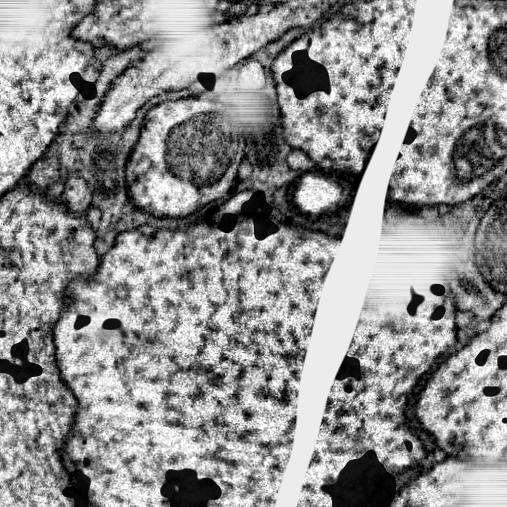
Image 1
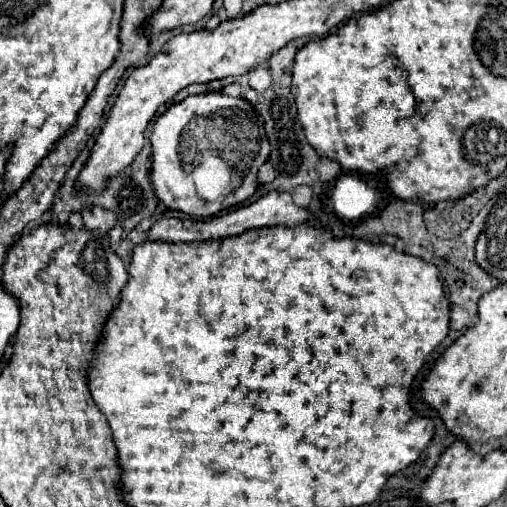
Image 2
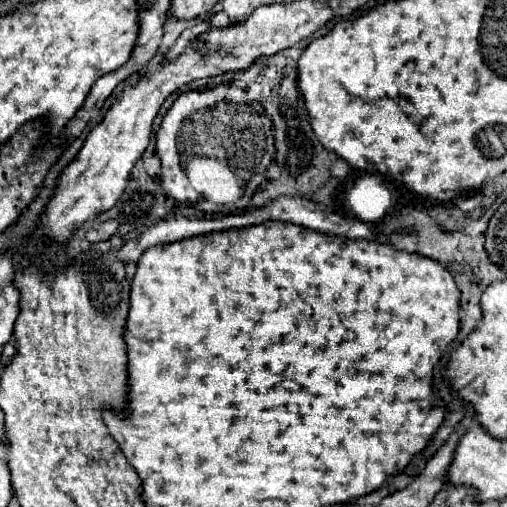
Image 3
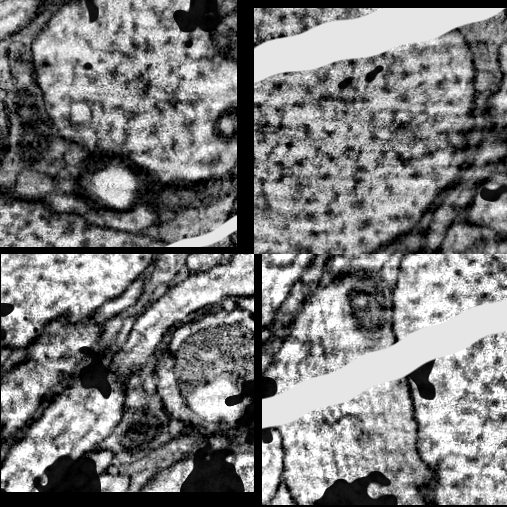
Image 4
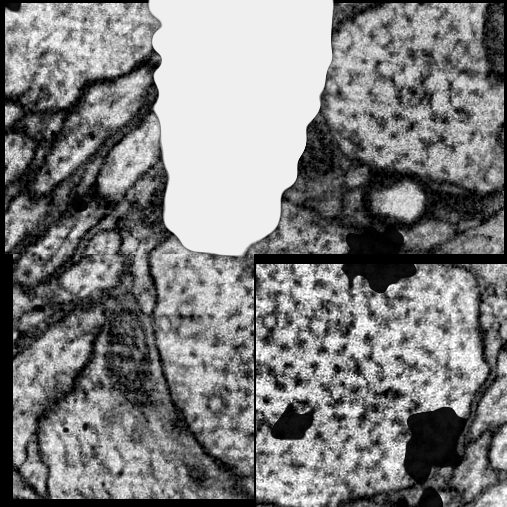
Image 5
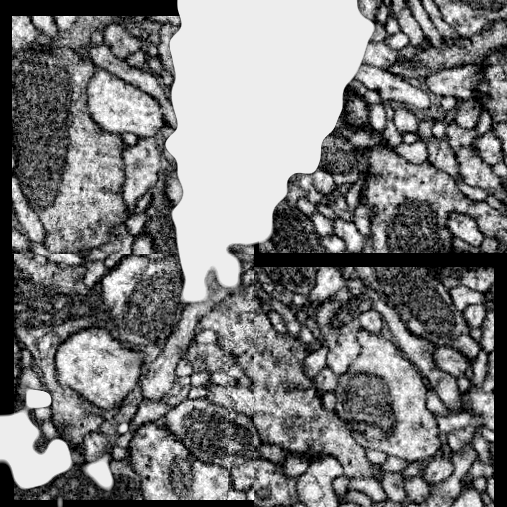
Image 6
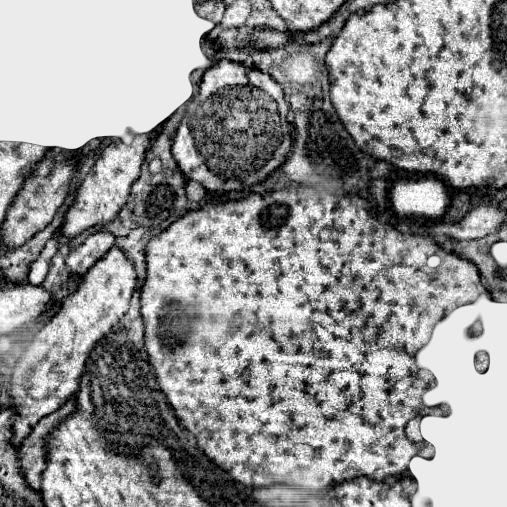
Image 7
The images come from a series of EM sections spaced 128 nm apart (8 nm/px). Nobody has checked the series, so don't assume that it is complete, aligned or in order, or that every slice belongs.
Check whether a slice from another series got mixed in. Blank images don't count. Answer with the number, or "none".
6

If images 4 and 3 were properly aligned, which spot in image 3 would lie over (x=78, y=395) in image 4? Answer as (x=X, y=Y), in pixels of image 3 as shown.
(x=84, y=172)

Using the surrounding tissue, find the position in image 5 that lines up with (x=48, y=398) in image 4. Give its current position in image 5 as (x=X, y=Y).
(x=59, y=178)

